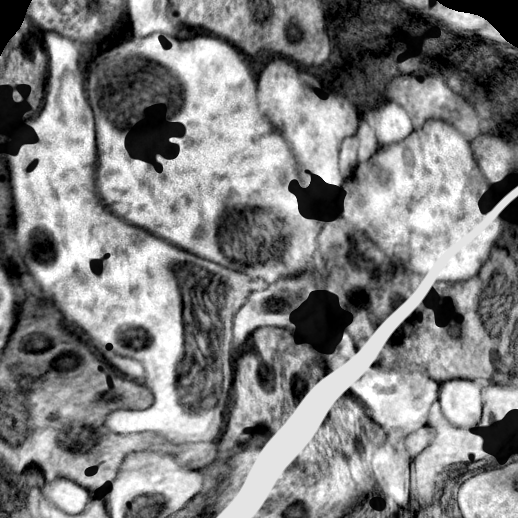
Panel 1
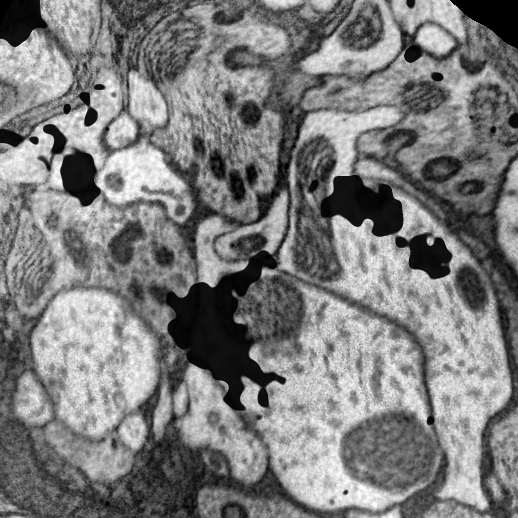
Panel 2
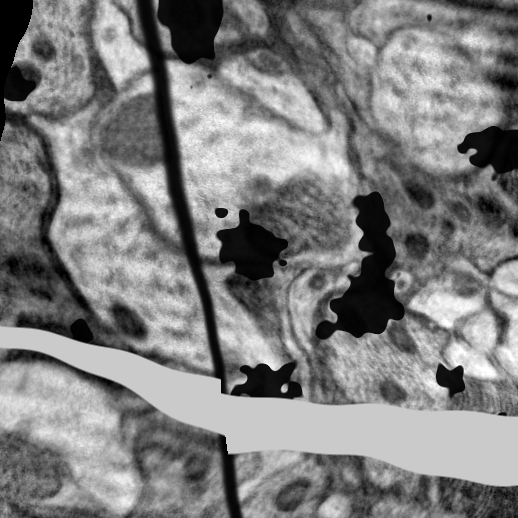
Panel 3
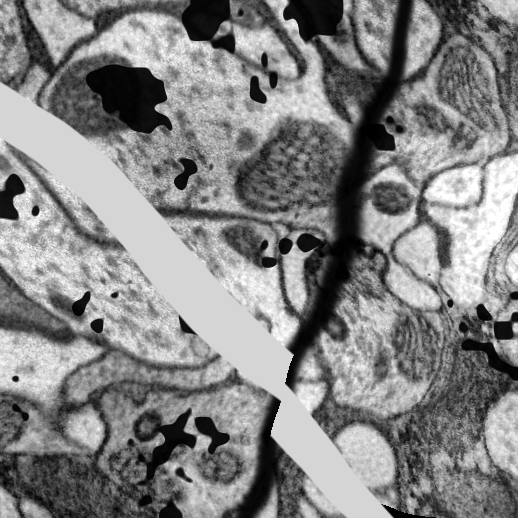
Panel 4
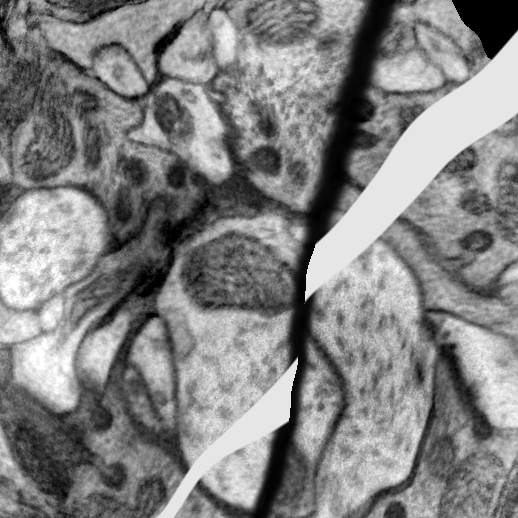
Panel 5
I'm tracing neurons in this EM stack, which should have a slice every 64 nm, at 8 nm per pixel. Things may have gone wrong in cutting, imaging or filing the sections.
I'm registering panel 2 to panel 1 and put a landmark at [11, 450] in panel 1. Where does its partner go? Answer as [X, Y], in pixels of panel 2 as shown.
[496, 83]

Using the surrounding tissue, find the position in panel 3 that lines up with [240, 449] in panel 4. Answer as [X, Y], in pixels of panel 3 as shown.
[247, 514]

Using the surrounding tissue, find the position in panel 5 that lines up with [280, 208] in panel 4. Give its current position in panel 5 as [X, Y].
[286, 267]

